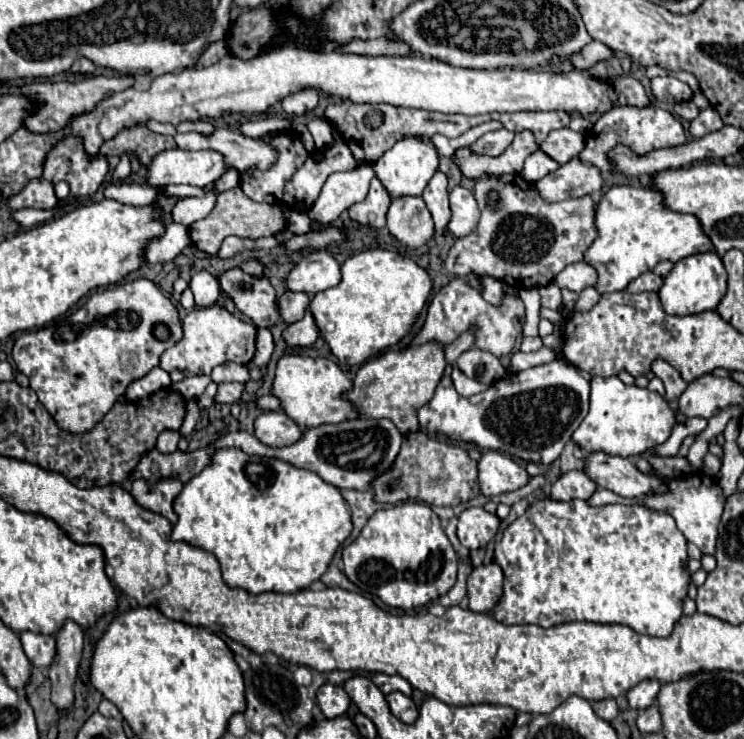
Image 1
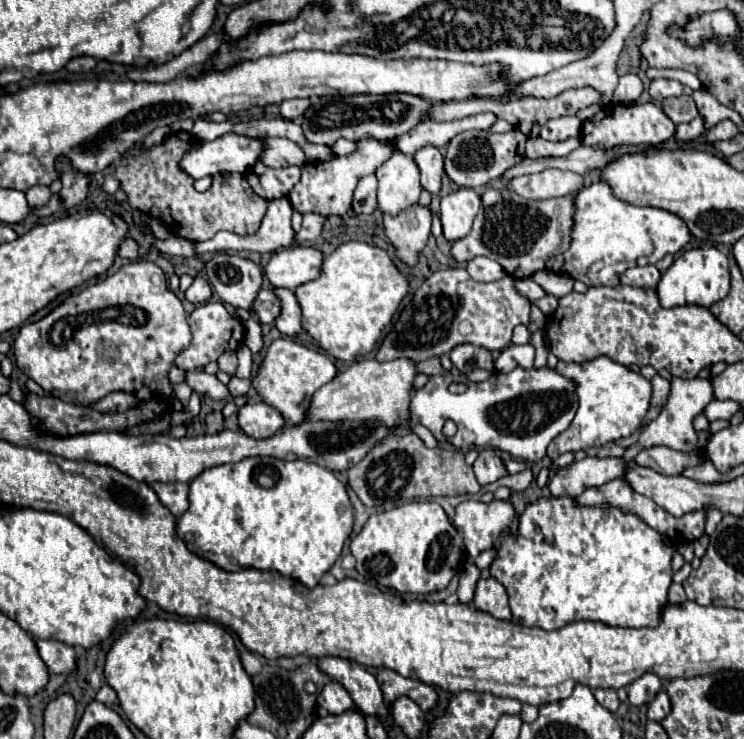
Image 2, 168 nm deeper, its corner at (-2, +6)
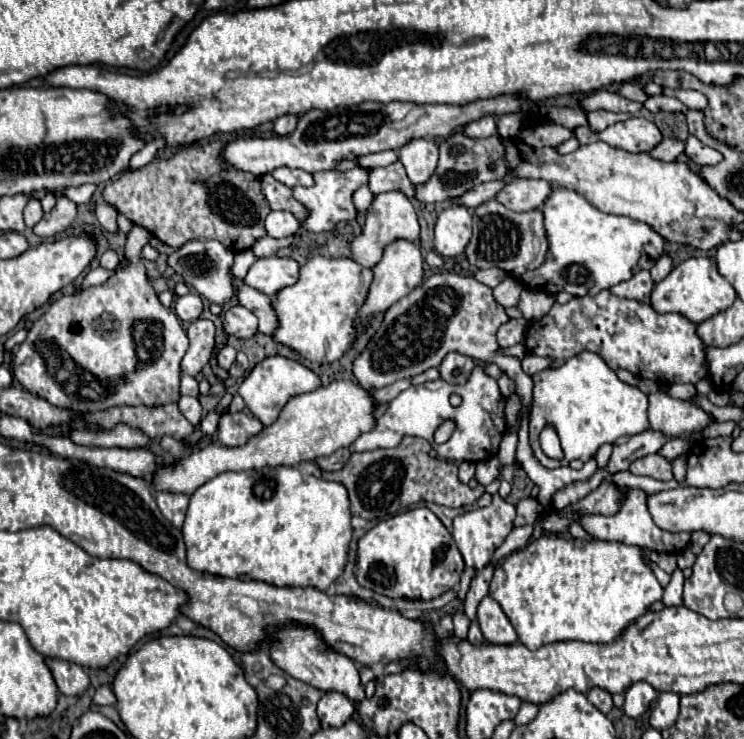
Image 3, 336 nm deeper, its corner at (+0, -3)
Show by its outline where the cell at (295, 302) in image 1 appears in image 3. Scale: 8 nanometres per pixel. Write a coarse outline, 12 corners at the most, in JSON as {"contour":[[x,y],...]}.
{"contour":[[243,306],[221,314],[223,332],[251,338],[257,318]]}

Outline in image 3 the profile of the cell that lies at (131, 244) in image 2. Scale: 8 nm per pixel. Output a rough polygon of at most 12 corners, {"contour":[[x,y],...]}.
{"contour":[[105,250],[99,266],[113,270],[119,264],[119,256],[113,250]]}

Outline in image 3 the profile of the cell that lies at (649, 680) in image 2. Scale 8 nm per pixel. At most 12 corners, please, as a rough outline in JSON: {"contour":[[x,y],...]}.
{"contour":[[647,682],[625,690],[623,710],[637,718],[649,710],[657,692]]}

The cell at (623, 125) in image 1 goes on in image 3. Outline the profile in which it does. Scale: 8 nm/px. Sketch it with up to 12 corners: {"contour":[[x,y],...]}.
{"contour":[[629,118],[591,132],[573,132],[581,144],[603,140],[627,152],[651,152],[663,138],[645,118]]}

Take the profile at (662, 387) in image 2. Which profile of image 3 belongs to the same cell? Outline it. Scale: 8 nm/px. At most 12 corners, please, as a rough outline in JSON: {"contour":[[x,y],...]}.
{"contour":[[649,394],[651,430],[701,432],[711,416],[691,400]]}

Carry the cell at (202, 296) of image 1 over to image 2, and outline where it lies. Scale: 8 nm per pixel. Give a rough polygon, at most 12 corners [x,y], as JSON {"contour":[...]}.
{"contour":[[197,275],[185,291],[187,301],[195,305],[211,299],[211,285]]}

